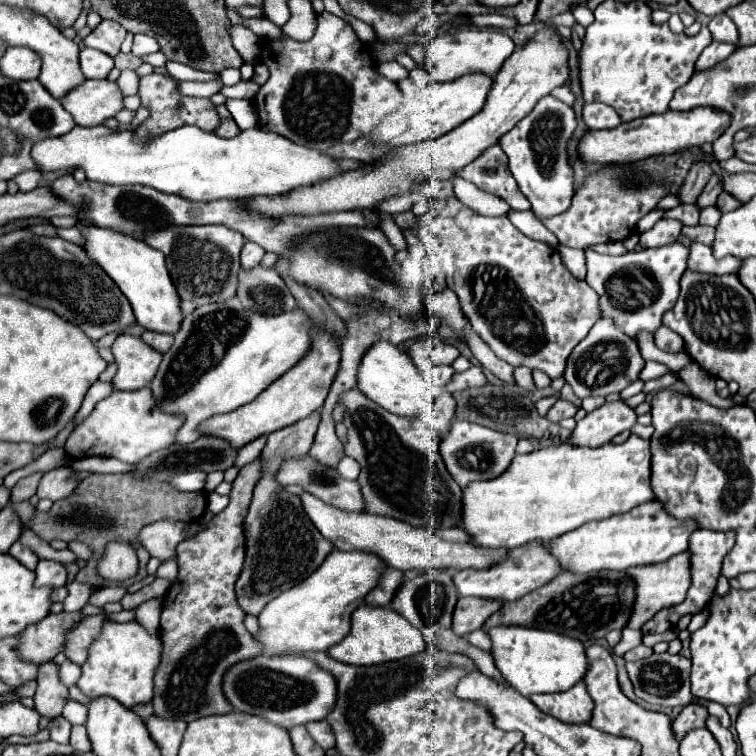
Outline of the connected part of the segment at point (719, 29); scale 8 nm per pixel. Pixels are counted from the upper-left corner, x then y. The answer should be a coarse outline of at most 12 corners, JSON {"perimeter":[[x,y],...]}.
{"perimeter":[[725,14],[715,16],[707,28],[713,40],[737,44],[737,26]]}

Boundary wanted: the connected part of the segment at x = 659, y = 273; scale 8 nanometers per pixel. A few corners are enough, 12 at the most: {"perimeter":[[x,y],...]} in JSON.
{"perimeter":[[679,242],[621,256],[587,250],[601,318],[655,334],[679,296]]}

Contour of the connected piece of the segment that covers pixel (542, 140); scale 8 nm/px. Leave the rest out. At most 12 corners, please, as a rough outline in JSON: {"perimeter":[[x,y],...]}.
{"perimeter":[[545,96],[499,140],[541,218],[571,206],[573,108]]}

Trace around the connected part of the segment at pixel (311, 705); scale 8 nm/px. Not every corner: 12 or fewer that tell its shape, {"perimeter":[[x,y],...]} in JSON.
{"perimeter":[[305,656],[225,670],[237,712],[287,730],[335,706],[333,676]]}

